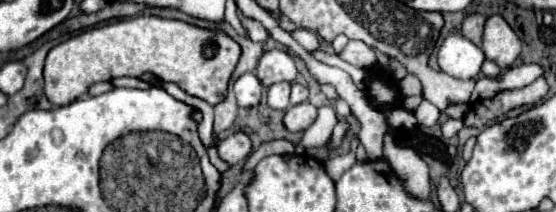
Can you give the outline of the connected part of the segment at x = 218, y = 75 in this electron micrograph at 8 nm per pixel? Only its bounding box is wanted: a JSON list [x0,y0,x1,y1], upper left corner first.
[44,16,242,106]

